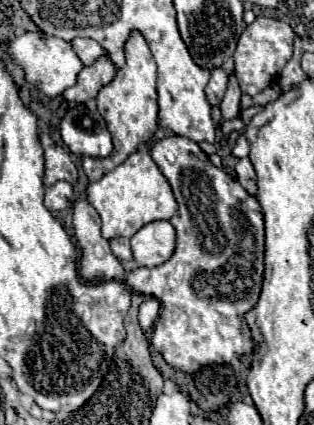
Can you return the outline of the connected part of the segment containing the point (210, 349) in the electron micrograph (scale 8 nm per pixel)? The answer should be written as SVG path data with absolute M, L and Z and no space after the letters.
M171 135L151 147L151 157L173 187L179 203L171 225L177 231L175 253L169 261L151 269L133 269L127 275L127 285L145 297L161 303L159 317L153 325L151 345L165 357L169 365L185 373L195 373L201 365L229 363L233 357L253 351L253 341L243 315L257 303L263 281L263 213L259 201L249 195L237 179L215 167L199 145L187 137Z

